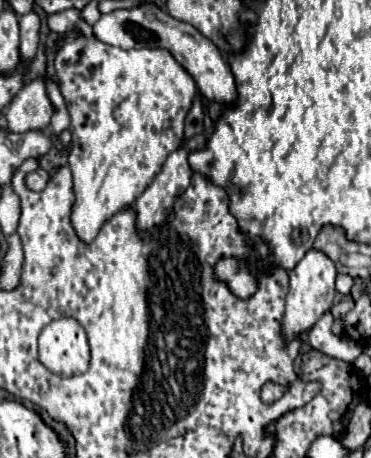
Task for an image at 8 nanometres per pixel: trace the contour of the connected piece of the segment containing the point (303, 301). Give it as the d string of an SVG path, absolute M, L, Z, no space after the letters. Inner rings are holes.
M311 248L297 266L289 272L289 294L287 294L287 310L283 316L283 334L287 340L297 338L299 332L309 330L333 304L335 300L335 264L323 252Z

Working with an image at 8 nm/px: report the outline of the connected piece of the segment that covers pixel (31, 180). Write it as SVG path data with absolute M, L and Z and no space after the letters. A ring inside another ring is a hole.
M39 168L39 170L31 172L31 174L27 174L25 182L27 182L27 186L29 186L31 190L41 192L41 190L47 186L47 182L49 182L49 174L47 174L43 168Z

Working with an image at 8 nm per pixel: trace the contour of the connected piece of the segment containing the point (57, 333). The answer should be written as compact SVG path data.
M71 318L45 326L39 336L39 360L61 376L85 372L89 364L89 344L83 326Z

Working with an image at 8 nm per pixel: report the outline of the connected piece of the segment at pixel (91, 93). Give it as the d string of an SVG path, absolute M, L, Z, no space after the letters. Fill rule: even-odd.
M85 36L61 46L55 56L55 70L71 116L73 134L69 166L73 172L75 206L71 224L83 242L91 242L99 228L115 212L127 208L145 192L145 188L161 172L165 158L183 144L183 122L191 108L193 96L197 94L197 86L185 68L163 48L123 50Z

